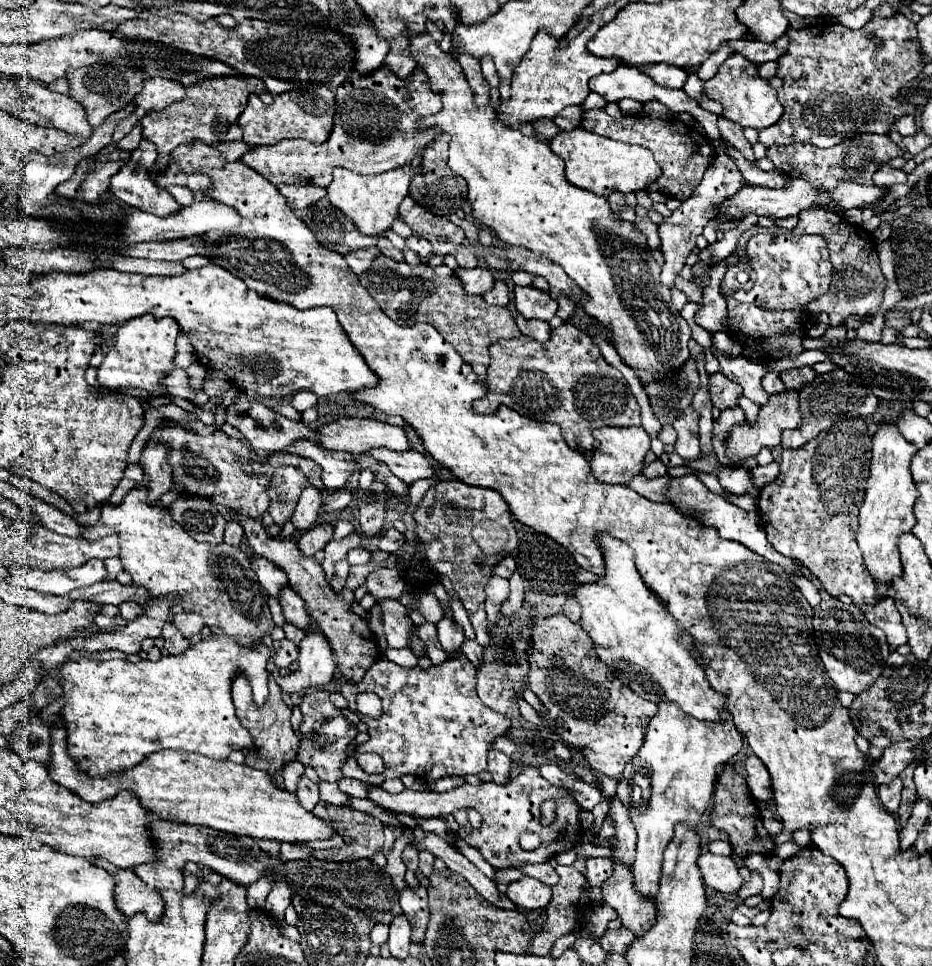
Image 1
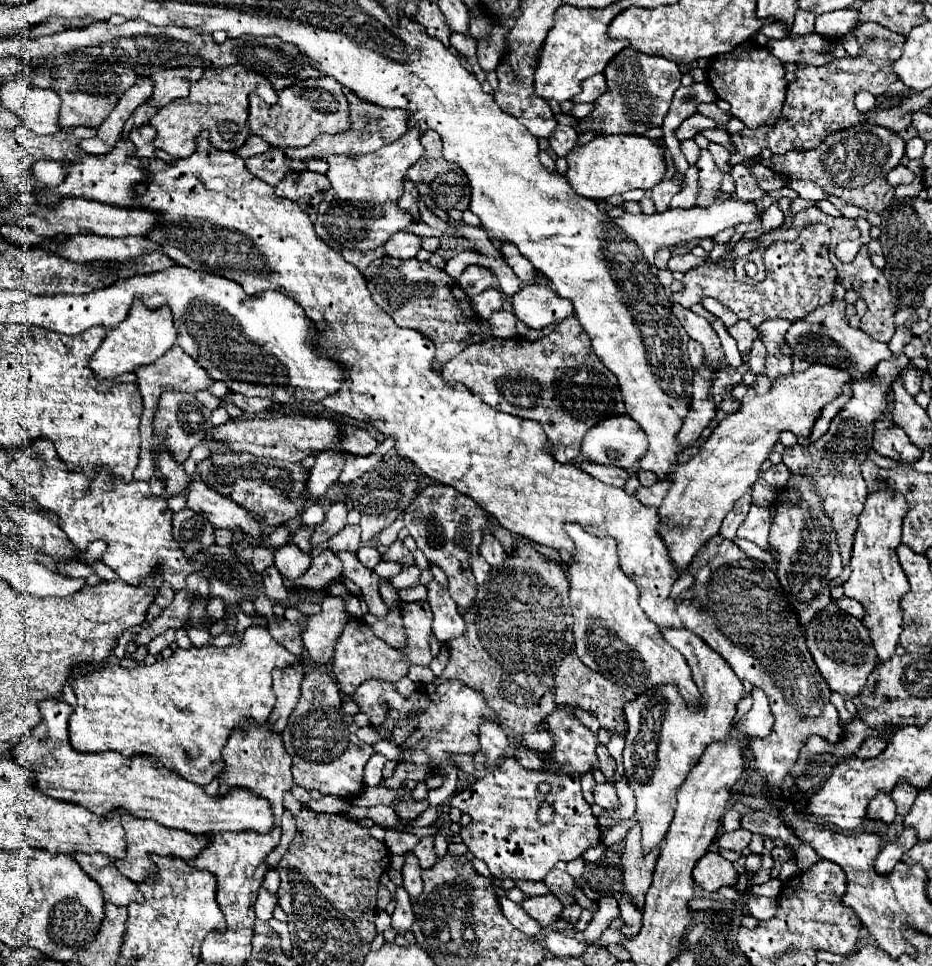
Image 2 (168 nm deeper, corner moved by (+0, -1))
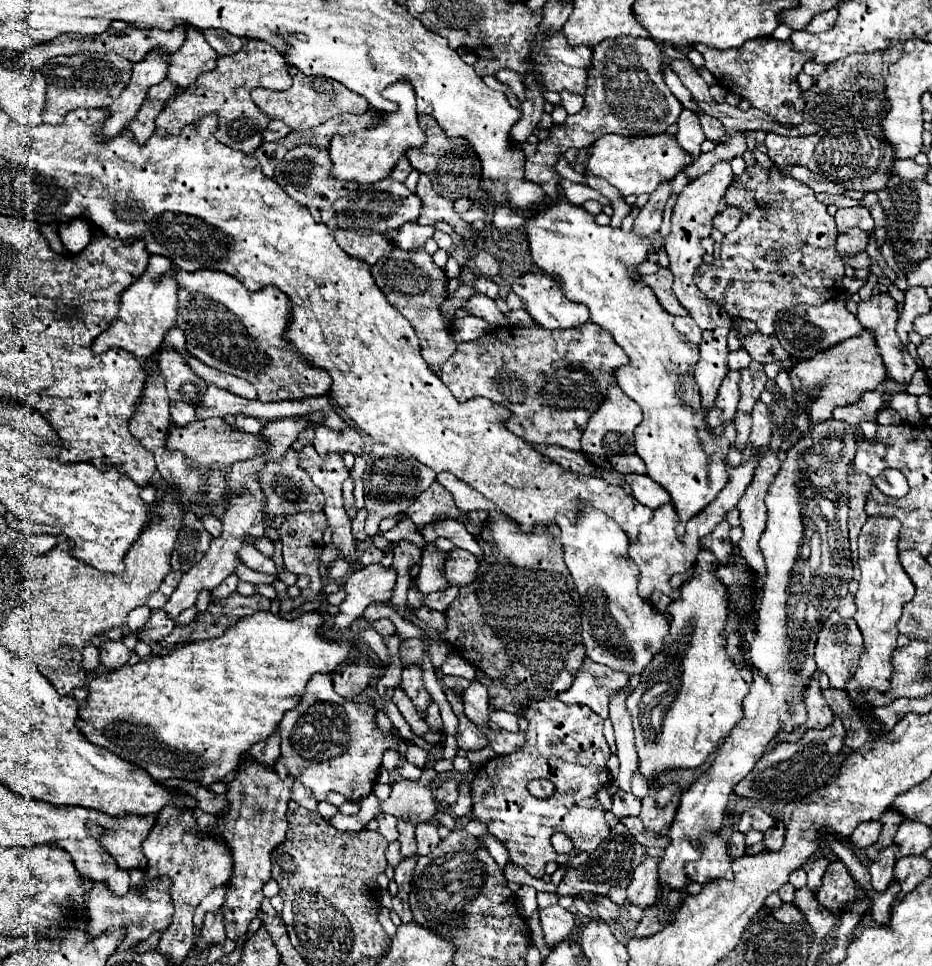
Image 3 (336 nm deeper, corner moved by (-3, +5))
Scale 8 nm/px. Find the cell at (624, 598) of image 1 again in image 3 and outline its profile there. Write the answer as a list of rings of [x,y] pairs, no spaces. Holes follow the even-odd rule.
[[[588,505],[580,509],[574,523],[568,519],[556,519],[556,525],[560,527],[564,563],[570,569],[574,585],[580,593],[586,657],[616,671],[640,675],[652,657],[662,649],[670,625],[664,615],[656,613],[656,609],[636,591],[640,571],[628,557],[628,535],[608,515],[588,509]]]

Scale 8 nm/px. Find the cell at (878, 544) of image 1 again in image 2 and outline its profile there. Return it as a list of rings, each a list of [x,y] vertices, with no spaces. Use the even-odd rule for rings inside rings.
[[[881,481],[879,485],[881,487],[877,491],[867,493],[865,507],[859,515],[859,525],[855,531],[853,553],[851,553],[851,577],[843,583],[843,589],[847,597],[853,597],[863,603],[867,611],[863,623],[871,633],[881,663],[887,661],[891,655],[895,655],[895,647],[903,627],[899,601],[909,591],[909,581],[905,579],[895,549],[901,543],[901,523],[905,511],[909,511],[909,505],[905,503],[905,497],[899,491],[895,491],[889,483]]]

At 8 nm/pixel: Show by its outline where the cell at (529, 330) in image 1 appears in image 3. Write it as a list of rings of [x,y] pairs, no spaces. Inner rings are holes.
[[[478,293],[472,295],[470,299],[466,299],[466,301],[462,303],[462,309],[464,309],[466,313],[474,315],[474,317],[480,317],[480,319],[488,321],[492,327],[504,327],[504,325],[508,325],[504,313],[498,311],[494,299],[486,297],[486,295],[478,295]]]

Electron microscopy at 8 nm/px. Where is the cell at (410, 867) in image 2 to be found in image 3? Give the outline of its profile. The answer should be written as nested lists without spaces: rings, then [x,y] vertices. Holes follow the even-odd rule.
[[[398,819],[398,841],[402,845],[402,857],[412,857],[416,853],[416,839],[414,839],[414,825],[406,819]]]

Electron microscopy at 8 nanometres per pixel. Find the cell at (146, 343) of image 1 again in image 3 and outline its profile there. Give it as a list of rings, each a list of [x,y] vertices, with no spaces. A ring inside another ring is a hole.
[[[152,255],[148,269],[142,273],[142,277],[138,277],[120,295],[118,315],[110,323],[110,327],[94,339],[92,351],[104,353],[112,347],[120,347],[138,359],[152,357],[160,349],[166,331],[176,327],[176,309],[178,309],[176,289],[178,289],[178,283],[176,283],[174,271],[176,271],[176,267],[172,265],[172,261],[168,261],[168,257]]]

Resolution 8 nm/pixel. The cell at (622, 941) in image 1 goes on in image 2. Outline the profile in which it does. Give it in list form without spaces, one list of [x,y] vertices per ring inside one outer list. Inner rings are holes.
[[[621,895],[619,909],[621,909],[621,919],[623,919],[623,927],[619,931],[621,931],[621,935],[631,939],[641,929],[641,911],[631,903],[631,899],[627,895]]]

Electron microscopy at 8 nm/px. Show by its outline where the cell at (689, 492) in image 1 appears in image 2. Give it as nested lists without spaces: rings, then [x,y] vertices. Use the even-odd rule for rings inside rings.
[[[665,477],[665,479],[657,481],[657,483],[651,485],[651,487],[639,487],[639,489],[637,489],[637,499],[639,499],[641,503],[645,503],[645,505],[659,507],[661,501],[665,499],[665,495],[667,495],[671,483],[673,483],[671,477]]]

